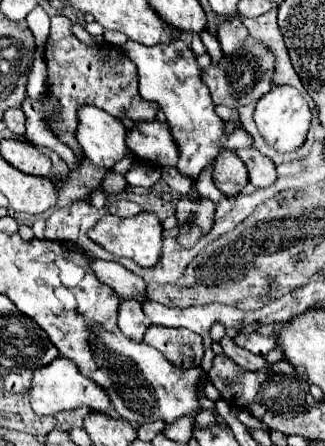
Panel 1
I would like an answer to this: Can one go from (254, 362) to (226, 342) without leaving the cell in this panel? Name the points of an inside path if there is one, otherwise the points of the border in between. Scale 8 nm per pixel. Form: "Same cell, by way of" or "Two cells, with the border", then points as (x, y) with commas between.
Same cell, by way of (244, 354)

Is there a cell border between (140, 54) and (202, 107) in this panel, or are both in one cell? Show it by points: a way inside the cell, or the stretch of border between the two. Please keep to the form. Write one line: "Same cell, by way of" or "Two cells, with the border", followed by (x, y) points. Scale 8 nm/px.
Same cell, by way of (184, 97)

